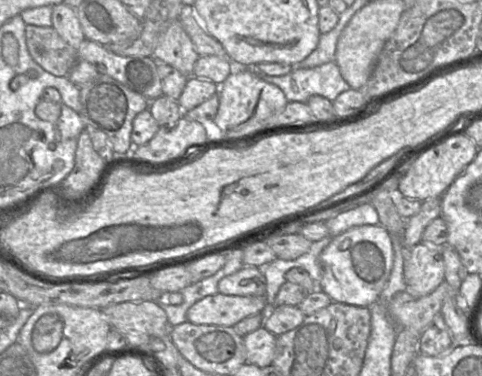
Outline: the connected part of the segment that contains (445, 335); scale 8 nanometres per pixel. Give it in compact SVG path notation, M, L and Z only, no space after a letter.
M441 313L424 329L418 340L418 353L440 356L452 348L452 336Z

